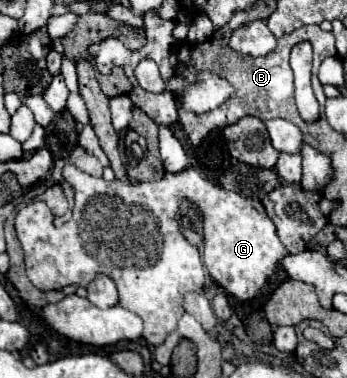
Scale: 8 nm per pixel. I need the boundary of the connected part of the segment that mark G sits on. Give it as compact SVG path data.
M72 165L64 167L64 177L76 189L76 205L72 219L62 227L54 227L54 216L42 201L32 201L24 205L16 215L16 233L26 255L26 273L28 279L42 291L64 289L66 285L86 287L98 273L114 279L120 305L134 311L144 321L144 333L148 345L158 347L164 343L166 335L172 333L186 313L182 307L184 295L190 291L200 291L204 287L204 267L200 261L198 247L188 243L181 232L178 218L180 199L196 201L204 213L204 265L213 281L222 285L238 301L254 299L264 287L266 279L274 273L280 257L286 257L288 251L276 235L276 227L266 215L258 199L242 197L236 191L228 191L220 185L208 181L197 169L184 169L182 173L168 173L160 181L152 183L128 183L128 181L106 181L102 177L92 177L78 171Z

